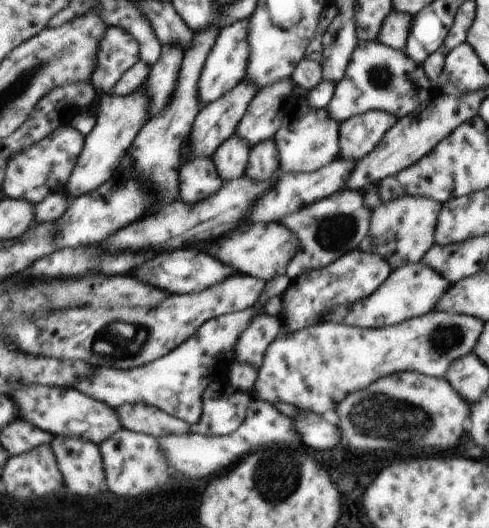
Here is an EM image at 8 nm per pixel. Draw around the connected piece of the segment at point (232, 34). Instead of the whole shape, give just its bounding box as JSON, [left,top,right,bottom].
[199,19,249,105]

